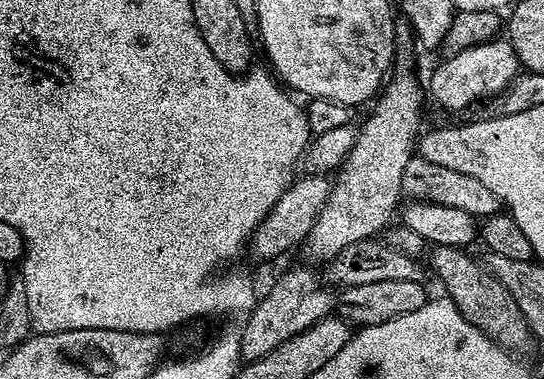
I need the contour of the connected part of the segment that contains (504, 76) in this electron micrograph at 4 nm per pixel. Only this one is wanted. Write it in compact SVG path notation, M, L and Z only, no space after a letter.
M500 36L493 38L491 42L483 42L474 48L466 48L456 54L447 55L443 60L445 62L440 62L433 68L428 82L426 78L426 90L431 101L433 98L444 110L464 110L467 106L474 105L479 98L493 97L492 99L495 99L503 94L504 89L516 79L516 75L522 70L520 62L516 59L514 48Z

